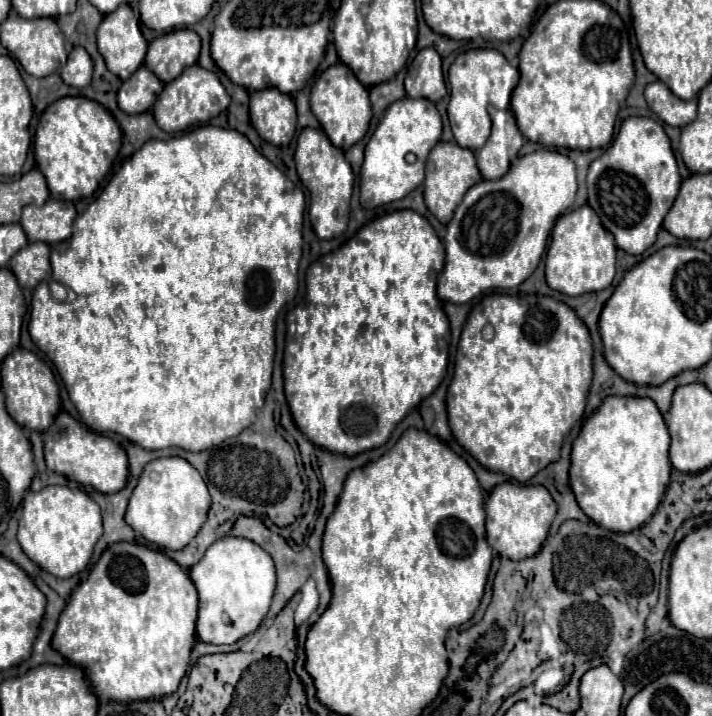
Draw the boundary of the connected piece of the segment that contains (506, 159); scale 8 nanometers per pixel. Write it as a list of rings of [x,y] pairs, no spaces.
[[[490,109],[492,119],[492,133],[486,145],[476,153],[478,169],[482,179],[500,179],[510,167],[512,151],[522,147],[522,135],[516,127],[516,119],[510,109]]]

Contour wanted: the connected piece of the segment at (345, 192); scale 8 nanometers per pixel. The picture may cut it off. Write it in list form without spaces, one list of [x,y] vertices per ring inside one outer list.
[[[302,129],[298,135],[298,153],[294,153],[294,163],[302,185],[310,191],[310,223],[320,239],[332,239],[346,231],[350,213],[350,195],[354,187],[354,173],[350,163],[344,159],[344,151],[336,149],[324,131]]]

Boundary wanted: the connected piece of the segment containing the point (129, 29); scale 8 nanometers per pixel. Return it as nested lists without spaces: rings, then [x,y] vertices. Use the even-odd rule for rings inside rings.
[[[120,5],[104,17],[96,31],[96,43],[106,67],[122,81],[126,81],[144,63],[148,47],[130,5]]]

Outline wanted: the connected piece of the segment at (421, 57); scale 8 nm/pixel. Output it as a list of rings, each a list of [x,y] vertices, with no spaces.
[[[426,47],[414,57],[406,75],[406,93],[408,97],[424,97],[432,103],[448,93],[442,75],[442,59],[436,49]]]

